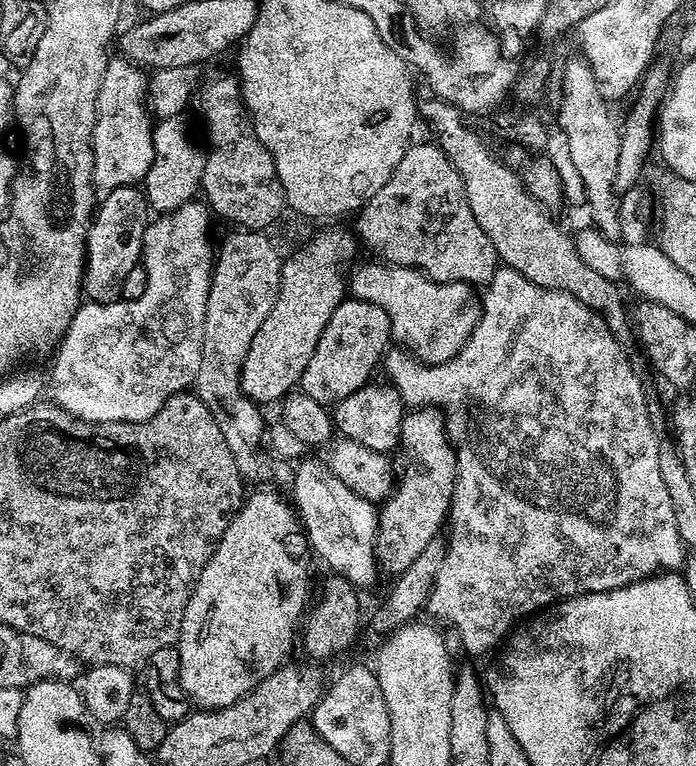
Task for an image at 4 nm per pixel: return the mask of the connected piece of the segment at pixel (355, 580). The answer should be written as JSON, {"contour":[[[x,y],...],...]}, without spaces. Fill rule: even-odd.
{"contour":[[[308,458],[302,461],[294,472],[292,484],[294,496],[293,505],[301,518],[302,526],[308,536],[309,547],[315,551],[333,573],[346,577],[357,588],[372,585],[380,569],[376,559],[376,534],[378,530],[378,513],[375,503],[348,488],[336,474],[327,466],[325,461]]]}

